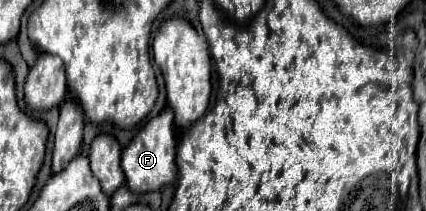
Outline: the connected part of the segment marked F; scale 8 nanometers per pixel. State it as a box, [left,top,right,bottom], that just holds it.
[121,108,177,194]

